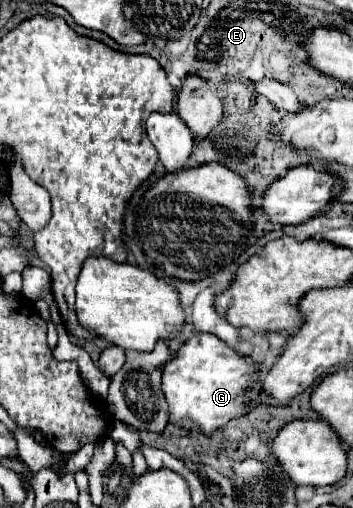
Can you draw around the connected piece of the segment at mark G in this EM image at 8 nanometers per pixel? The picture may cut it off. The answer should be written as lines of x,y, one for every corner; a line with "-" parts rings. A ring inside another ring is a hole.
193,333
163,367
161,391
169,405
169,423
187,431
215,433
227,421
249,413
251,391
261,393
257,365
251,357
241,357
211,333

